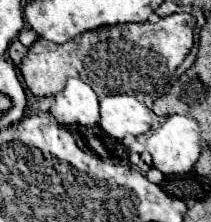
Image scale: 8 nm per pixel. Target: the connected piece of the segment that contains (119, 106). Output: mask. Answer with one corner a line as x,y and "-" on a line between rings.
132,95
102,97
100,117
100,127
114,139
148,133
156,119
156,115

